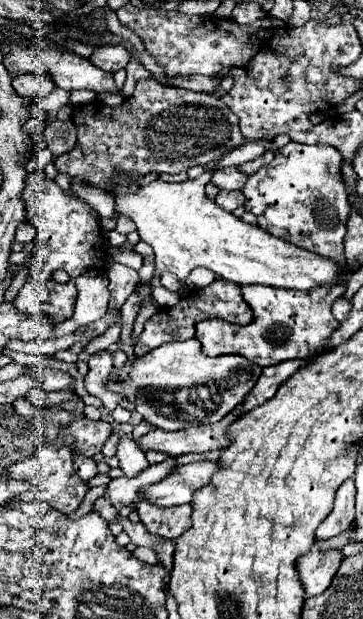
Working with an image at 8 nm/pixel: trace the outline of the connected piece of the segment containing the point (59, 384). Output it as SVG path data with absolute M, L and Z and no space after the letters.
M52 371L52 373L48 373L48 375L44 375L42 377L42 389L44 391L60 391L60 389L64 389L64 387L68 387L68 385L74 385L74 379L68 375L68 373L62 373L62 371Z

